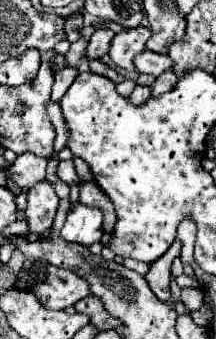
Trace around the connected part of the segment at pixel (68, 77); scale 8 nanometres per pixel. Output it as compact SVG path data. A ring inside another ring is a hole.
M63 68L63 70L57 70L57 72L55 72L55 84L53 84L53 96L51 96L53 102L59 102L59 100L63 98L63 94L65 94L65 92L69 90L69 86L73 84L75 76L77 76L77 70L67 70L67 68Z

